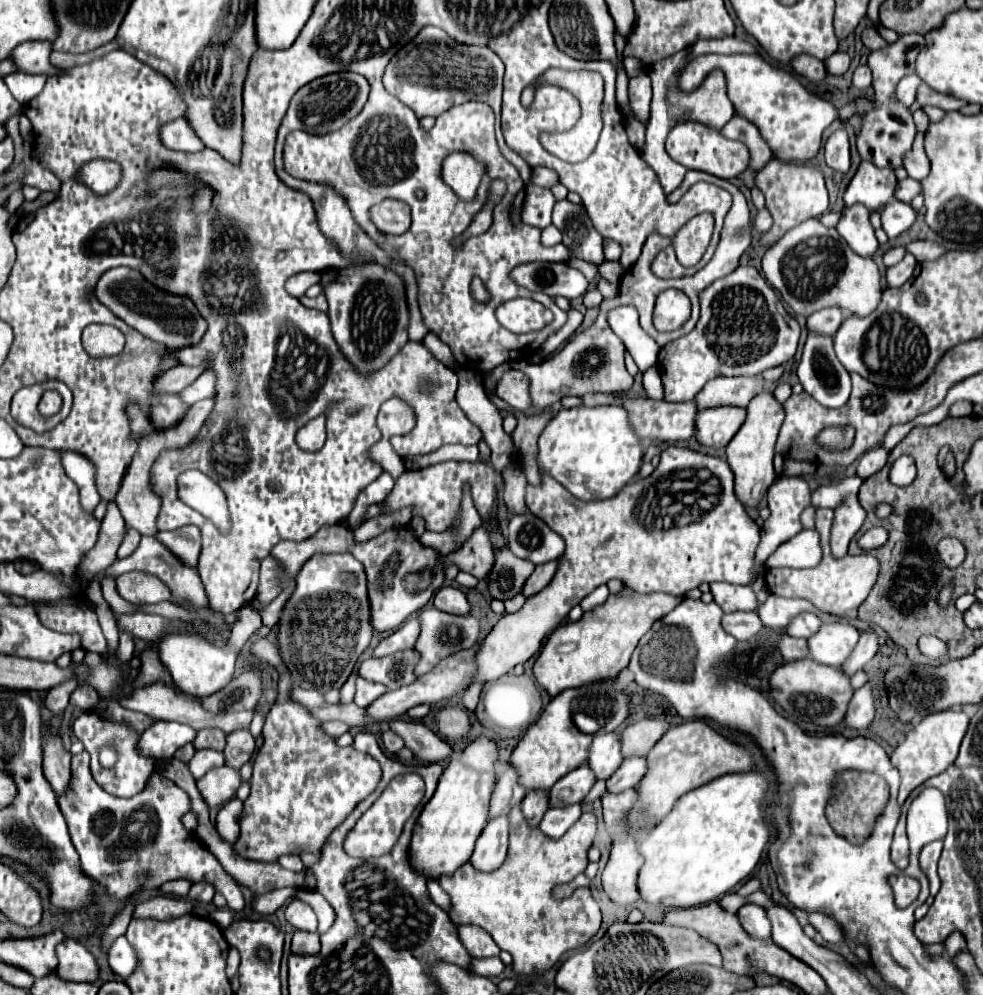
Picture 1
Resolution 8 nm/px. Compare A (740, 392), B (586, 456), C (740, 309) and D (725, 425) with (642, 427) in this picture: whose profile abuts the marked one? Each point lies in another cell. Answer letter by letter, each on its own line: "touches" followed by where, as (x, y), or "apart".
A: touches (697, 403)
B: touches (627, 413)
C: touches (678, 401)
D: touches (696, 424)

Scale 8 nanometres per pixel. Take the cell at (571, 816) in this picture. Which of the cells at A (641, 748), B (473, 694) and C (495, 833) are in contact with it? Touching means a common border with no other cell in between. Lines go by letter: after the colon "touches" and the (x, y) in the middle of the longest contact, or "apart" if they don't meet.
A: apart
B: apart
C: apart

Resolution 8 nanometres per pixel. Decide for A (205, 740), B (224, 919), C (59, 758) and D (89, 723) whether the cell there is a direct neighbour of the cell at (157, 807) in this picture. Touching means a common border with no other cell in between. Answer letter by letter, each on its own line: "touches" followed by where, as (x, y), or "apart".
A: apart
B: touches (231, 910)
C: touches (70, 774)
D: touches (109, 792)

